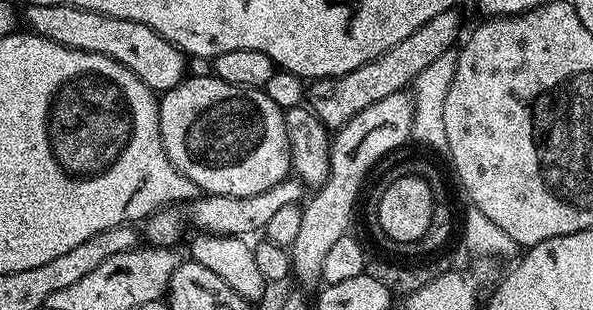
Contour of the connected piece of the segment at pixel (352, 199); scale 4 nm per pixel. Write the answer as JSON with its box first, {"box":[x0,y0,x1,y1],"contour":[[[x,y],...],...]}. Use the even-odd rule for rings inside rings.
{"box":[290,90,415,289],"contour":[[[407,90],[390,93],[390,97],[374,101],[370,109],[362,109],[362,113],[358,113],[331,136],[328,177],[319,184],[317,191],[320,192],[303,204],[300,213],[302,226],[298,238],[292,242],[290,248],[292,275],[299,280],[297,282],[301,288],[316,289],[321,286],[322,264],[338,237],[349,234],[348,222],[352,219],[352,210],[356,207],[356,198],[360,195],[360,186],[363,185],[368,170],[383,155],[398,150],[404,142],[412,139],[415,108],[413,96]]]}

